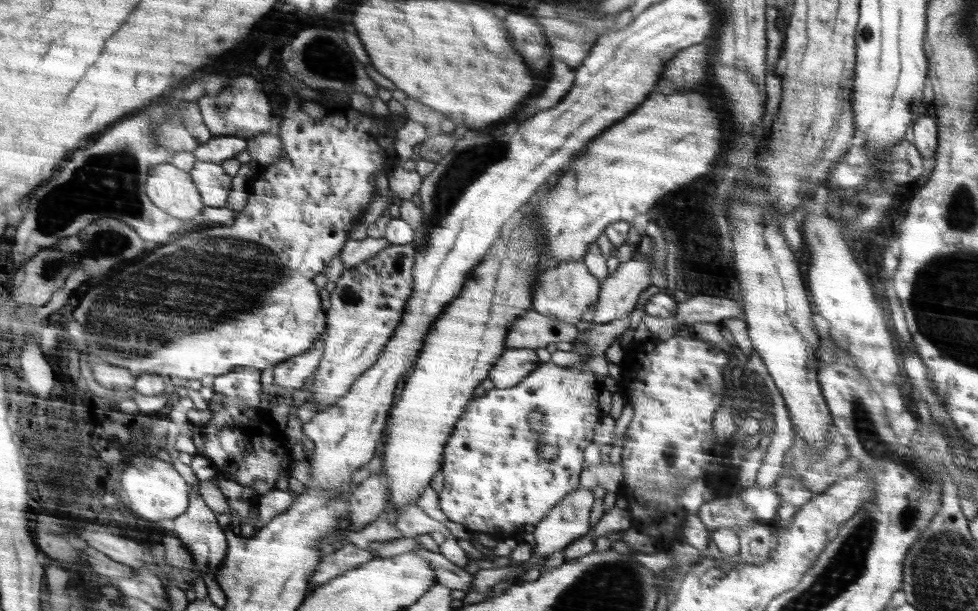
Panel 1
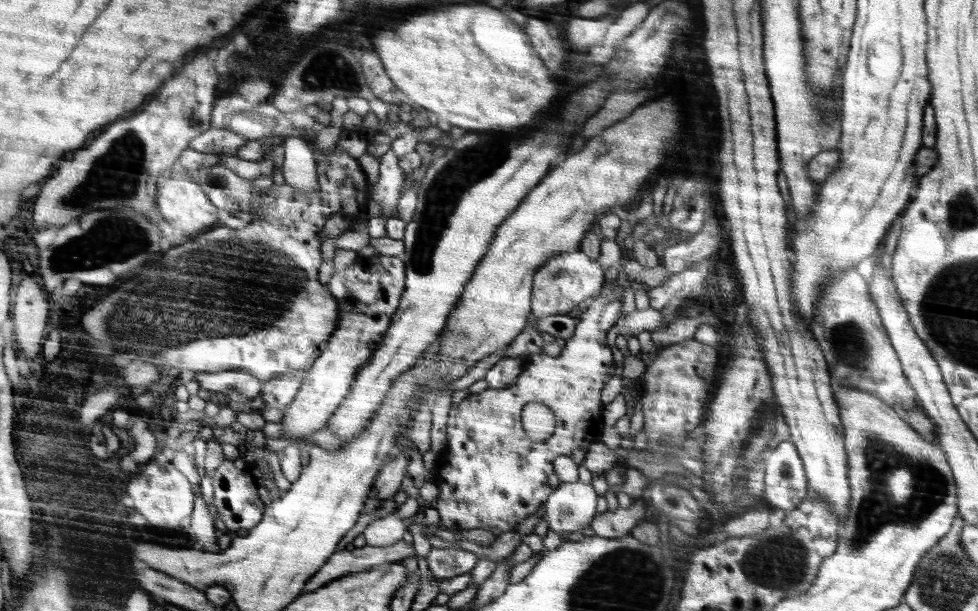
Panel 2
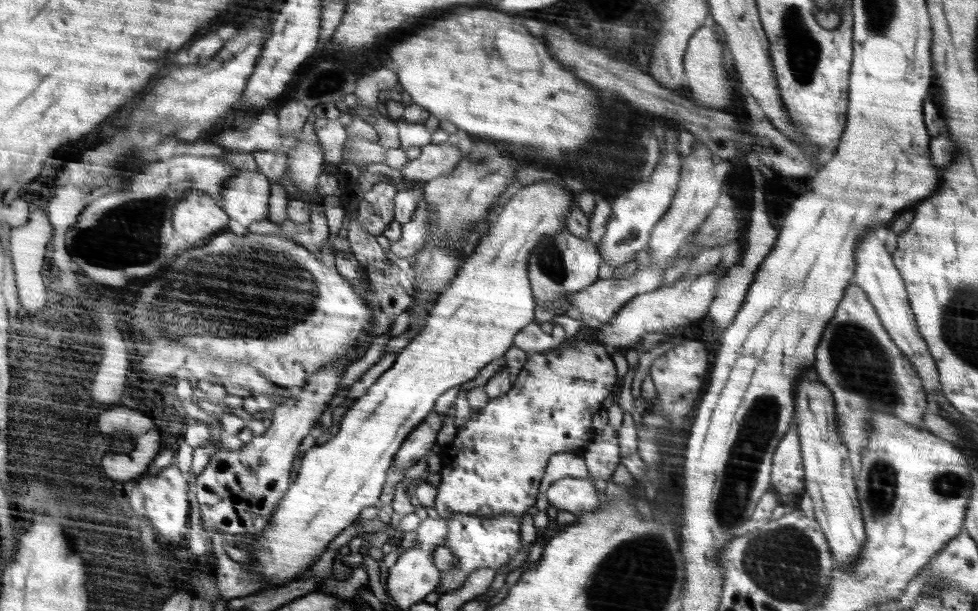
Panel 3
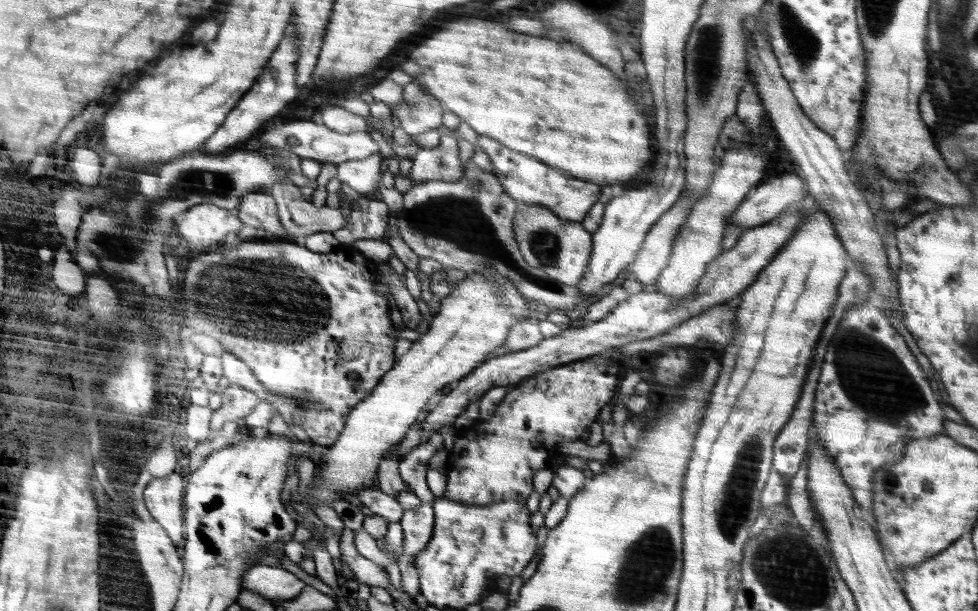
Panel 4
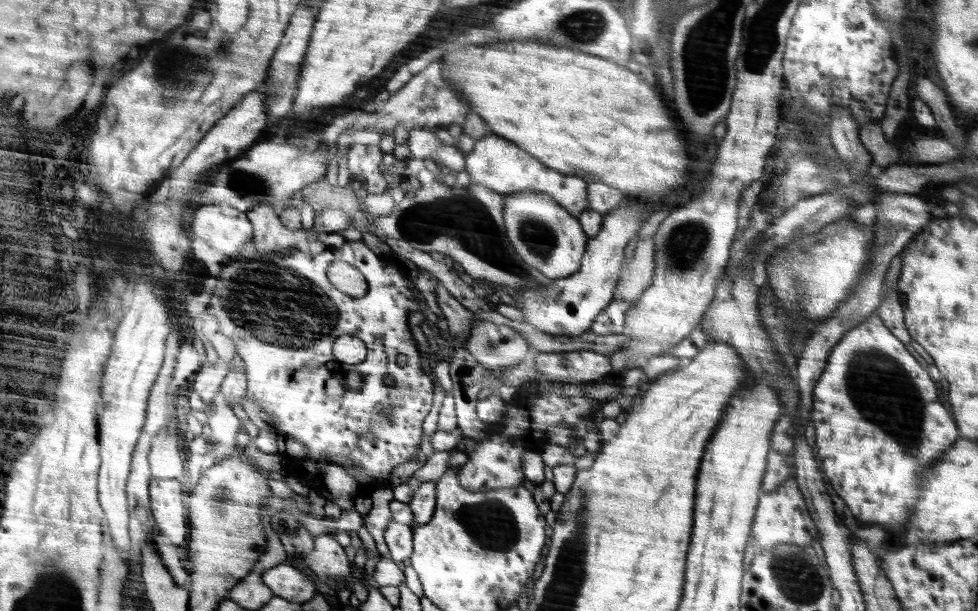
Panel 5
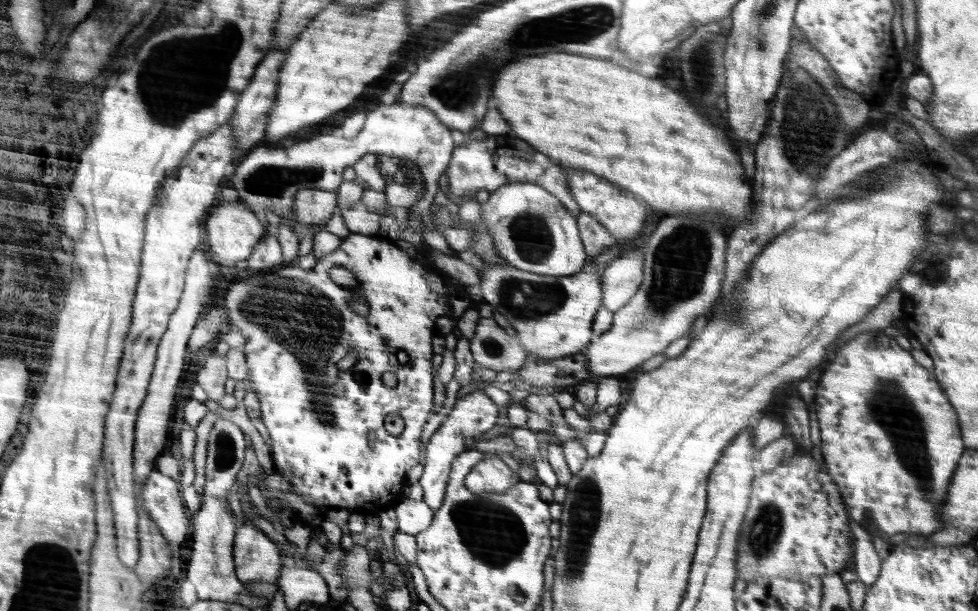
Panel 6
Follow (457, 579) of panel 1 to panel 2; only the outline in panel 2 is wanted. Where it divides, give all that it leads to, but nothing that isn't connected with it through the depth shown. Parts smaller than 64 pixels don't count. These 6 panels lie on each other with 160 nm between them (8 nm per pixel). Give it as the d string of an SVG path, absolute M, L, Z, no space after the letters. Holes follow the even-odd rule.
M404 539L390 546L365 545L356 548L350 546L330 556L329 562L306 583L305 592L318 590L318 588L322 588L322 584L327 585L340 577L364 572L370 567L399 562L410 557L416 557L416 553L412 543L407 544Z

